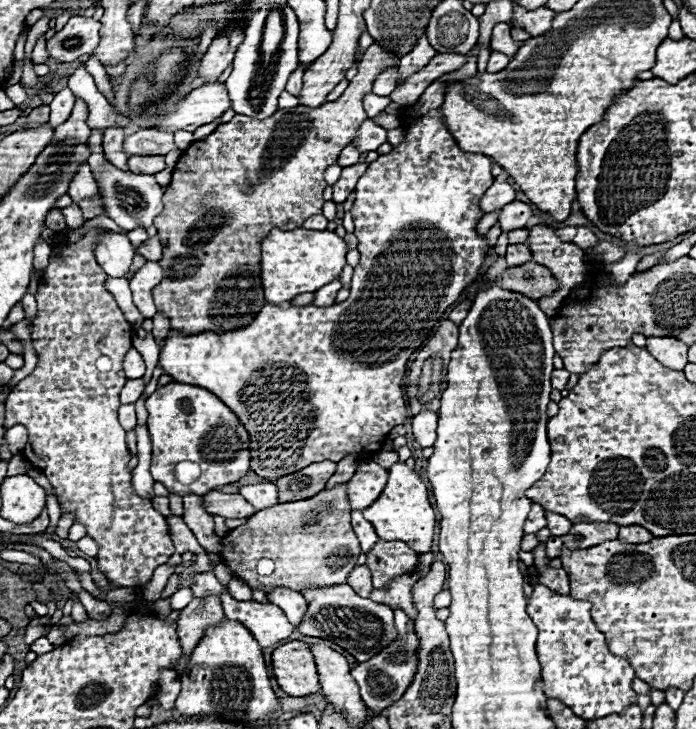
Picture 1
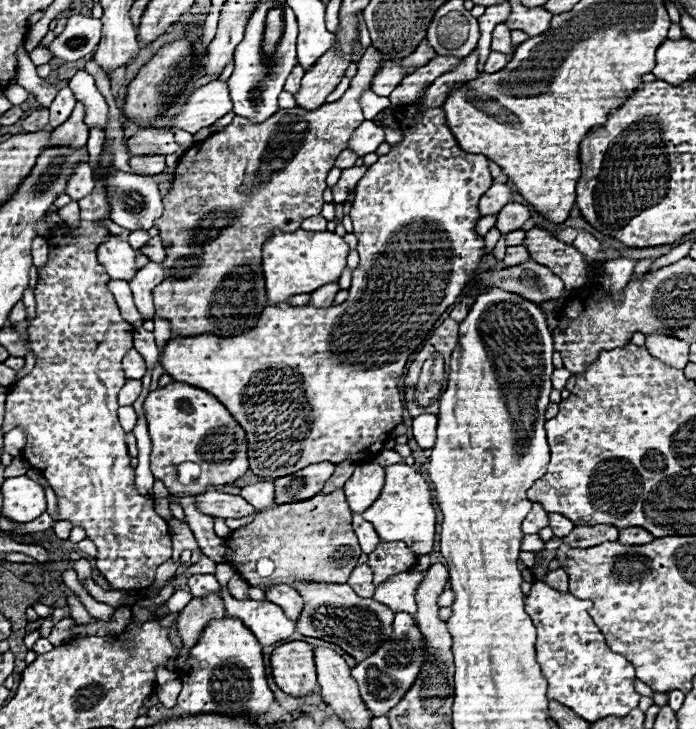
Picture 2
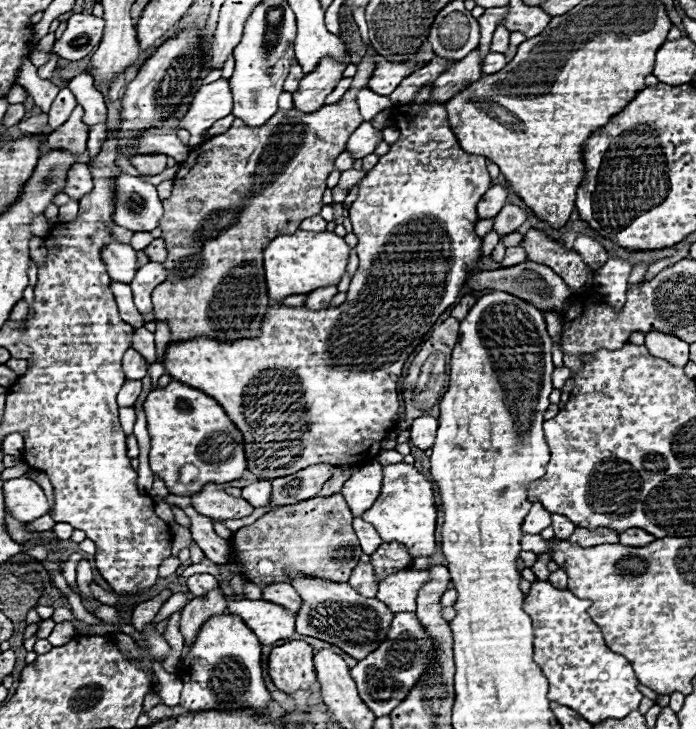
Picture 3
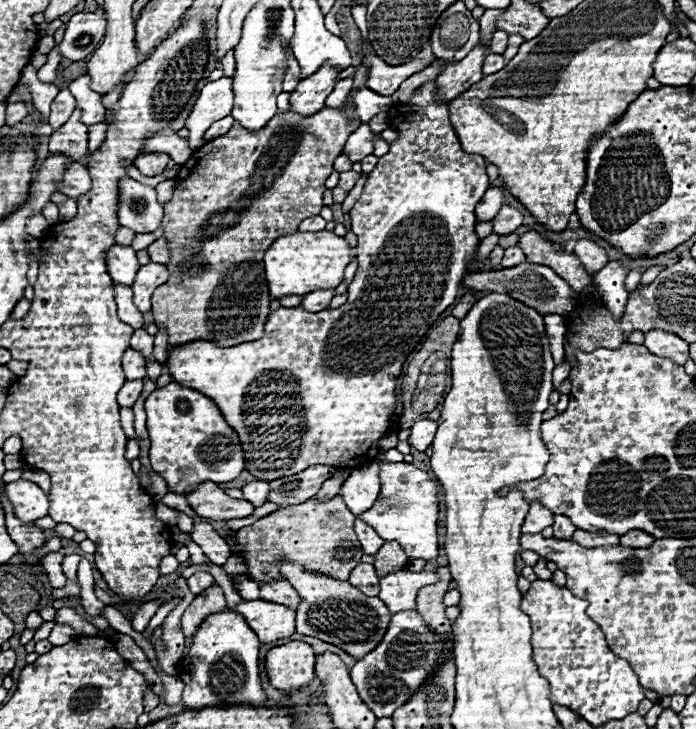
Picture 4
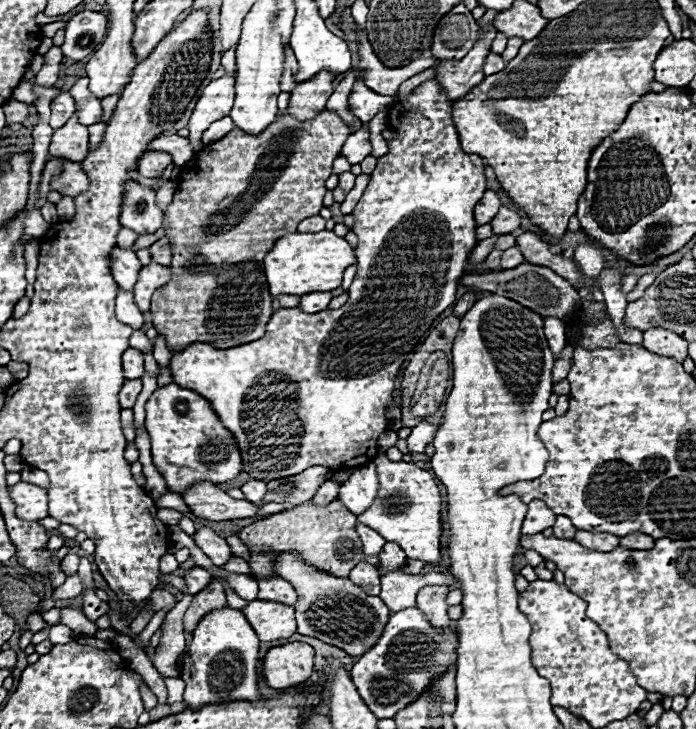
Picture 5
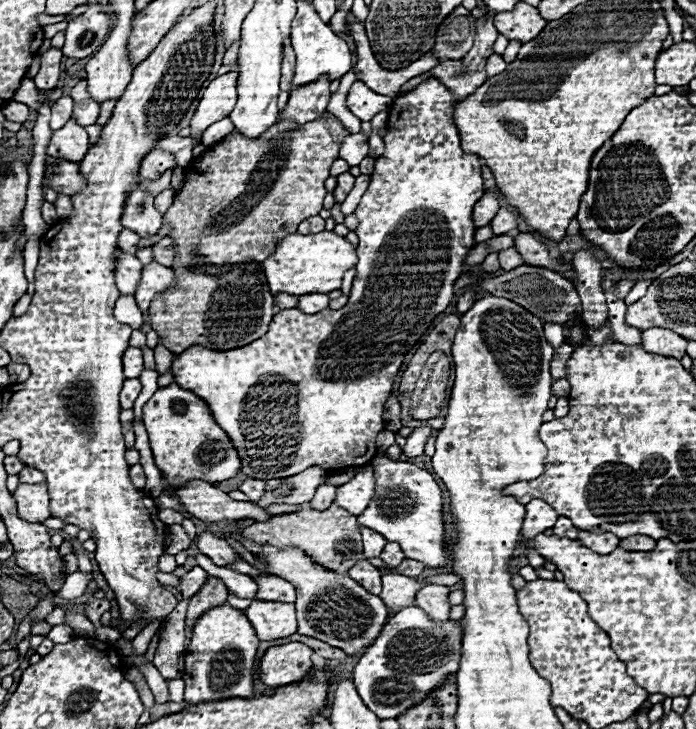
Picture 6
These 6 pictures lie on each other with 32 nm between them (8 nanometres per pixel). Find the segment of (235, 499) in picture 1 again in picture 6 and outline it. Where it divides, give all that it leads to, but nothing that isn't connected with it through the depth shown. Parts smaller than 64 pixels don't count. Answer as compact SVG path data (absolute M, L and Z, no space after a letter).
M162 476L164 494L176 496L178 502L204 522L220 522L220 520L240 520L240 518L254 518L256 522L270 520L272 514L258 508L252 502L236 502L226 492L214 488L210 482L192 480L182 484L180 488L172 488L170 482Z

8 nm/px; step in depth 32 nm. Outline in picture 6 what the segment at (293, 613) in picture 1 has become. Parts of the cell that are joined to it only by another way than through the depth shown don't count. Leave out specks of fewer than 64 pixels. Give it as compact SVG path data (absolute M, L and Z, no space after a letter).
M240 560L238 564L232 564L230 570L248 574L258 584L256 600L266 600L266 602L294 602L296 600L294 586L290 582L286 582L274 574L260 574L254 570L254 566L250 566L244 560Z

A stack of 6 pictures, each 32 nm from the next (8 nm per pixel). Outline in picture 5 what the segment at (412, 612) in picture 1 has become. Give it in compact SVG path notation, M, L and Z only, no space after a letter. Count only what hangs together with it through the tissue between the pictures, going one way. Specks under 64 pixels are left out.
M388 572L382 576L382 586L386 592L386 606L392 612L402 608L416 606L416 594L426 584L454 584L456 578L452 574L404 574L404 572Z

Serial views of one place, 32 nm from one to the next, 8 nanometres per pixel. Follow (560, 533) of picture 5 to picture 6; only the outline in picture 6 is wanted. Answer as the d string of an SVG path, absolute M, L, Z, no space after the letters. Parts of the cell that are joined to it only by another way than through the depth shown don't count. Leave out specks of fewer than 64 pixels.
M560 516L558 518L558 522L556 522L556 526L552 528L554 530L554 534L558 536L558 538L570 538L570 540L576 540L576 536L578 536L578 528L574 528L572 524L570 524L570 520L566 520L564 516Z

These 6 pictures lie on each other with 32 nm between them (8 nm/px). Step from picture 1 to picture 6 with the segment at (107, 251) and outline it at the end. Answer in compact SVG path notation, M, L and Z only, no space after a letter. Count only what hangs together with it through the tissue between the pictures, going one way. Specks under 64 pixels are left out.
M118 252L118 268L116 268L116 282L118 290L124 296L132 296L138 288L142 276L142 262L136 256L126 252Z

